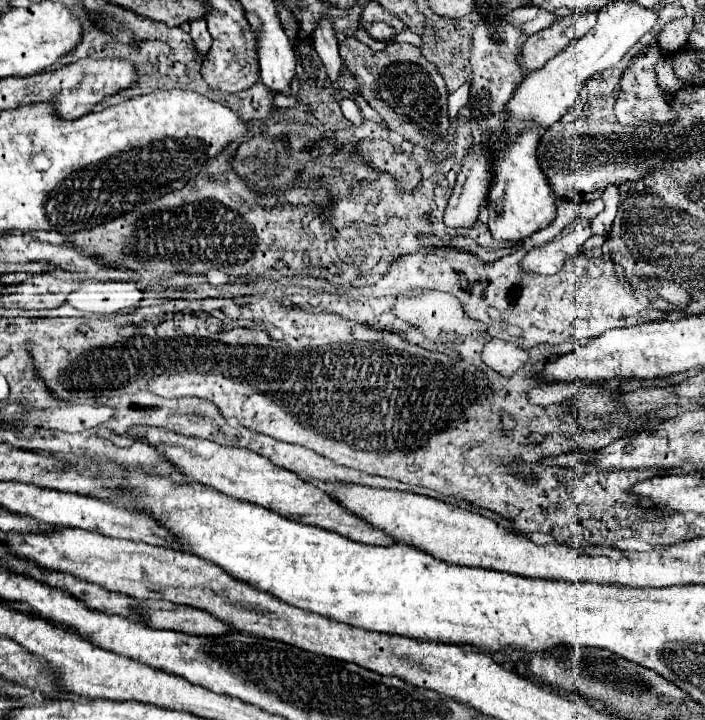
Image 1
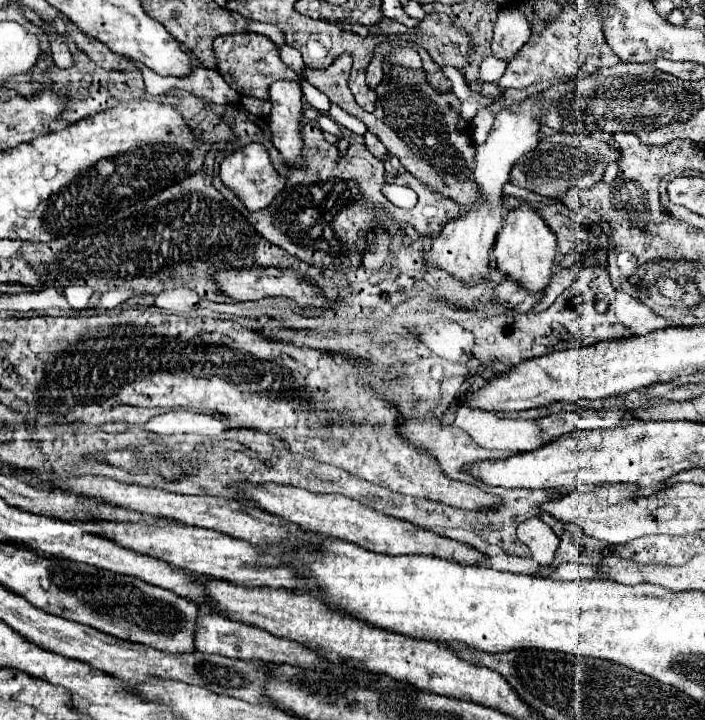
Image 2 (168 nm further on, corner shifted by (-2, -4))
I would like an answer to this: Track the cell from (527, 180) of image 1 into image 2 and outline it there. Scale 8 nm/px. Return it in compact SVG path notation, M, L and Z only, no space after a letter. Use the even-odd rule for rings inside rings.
M521 202L517 208L507 212L505 224L497 234L493 250L499 270L503 270L509 278L515 276L515 280L519 280L531 292L539 292L551 278L551 268L557 254L557 238L551 228L547 228L537 206L533 206L531 202Z

